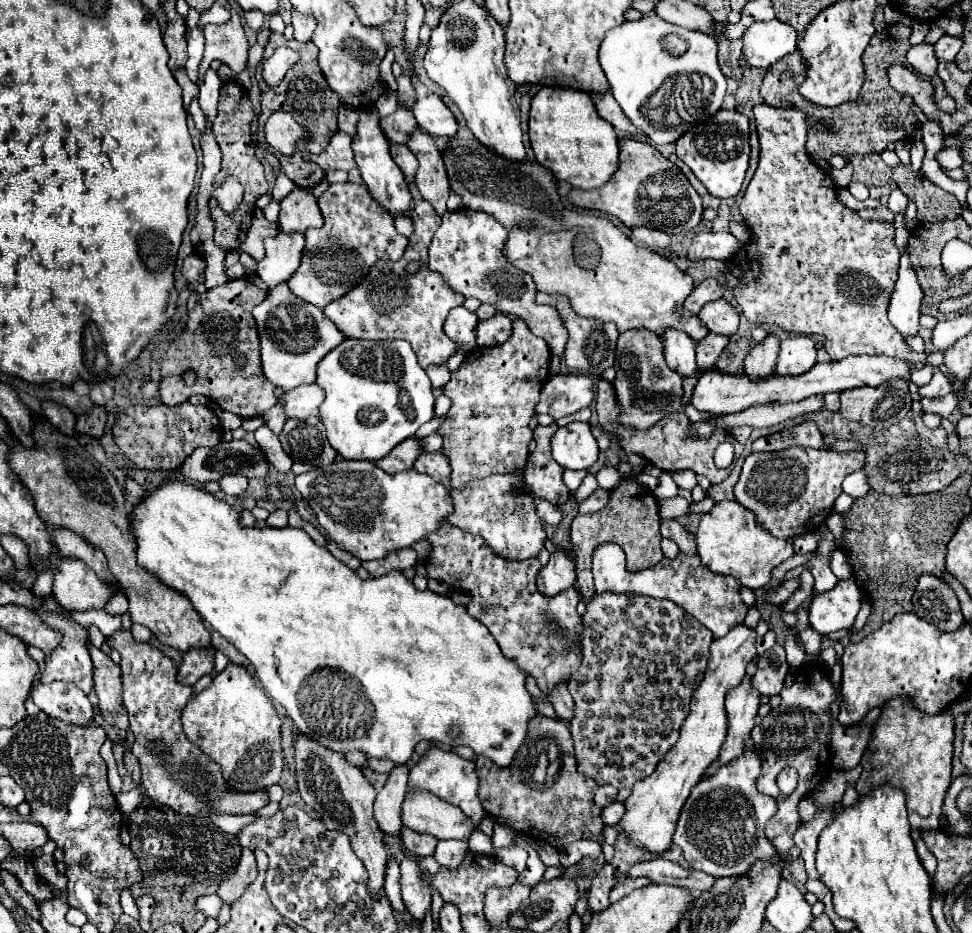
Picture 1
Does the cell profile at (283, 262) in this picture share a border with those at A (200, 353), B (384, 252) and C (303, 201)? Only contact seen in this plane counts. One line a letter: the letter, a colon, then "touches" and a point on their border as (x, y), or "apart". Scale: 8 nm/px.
A: touches (262, 281)
B: touches (301, 258)
C: touches (291, 232)

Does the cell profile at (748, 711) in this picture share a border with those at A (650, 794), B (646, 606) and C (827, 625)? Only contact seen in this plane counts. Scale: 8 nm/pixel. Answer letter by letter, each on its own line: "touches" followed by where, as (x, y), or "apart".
A: touches (726, 725)
B: apart
C: apart

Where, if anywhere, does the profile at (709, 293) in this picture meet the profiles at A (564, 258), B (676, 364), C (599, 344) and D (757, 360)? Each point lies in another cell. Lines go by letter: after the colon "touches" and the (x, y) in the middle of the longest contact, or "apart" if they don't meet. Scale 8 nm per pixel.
A: touches (683, 302)
B: apart
C: apart
D: apart

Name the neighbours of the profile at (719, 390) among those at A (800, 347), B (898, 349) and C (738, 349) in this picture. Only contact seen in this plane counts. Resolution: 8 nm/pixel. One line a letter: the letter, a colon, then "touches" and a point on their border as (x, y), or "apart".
A: touches (798, 373)
B: touches (874, 354)
C: touches (731, 373)

